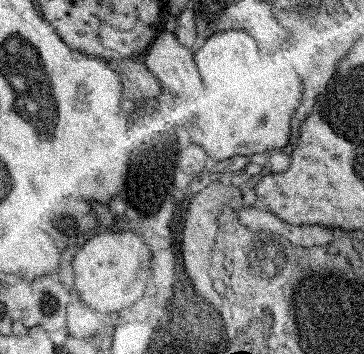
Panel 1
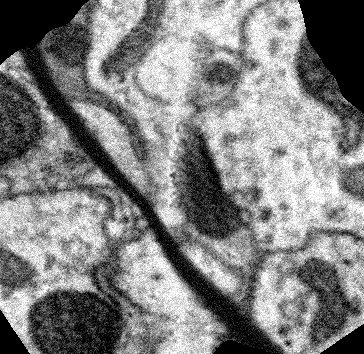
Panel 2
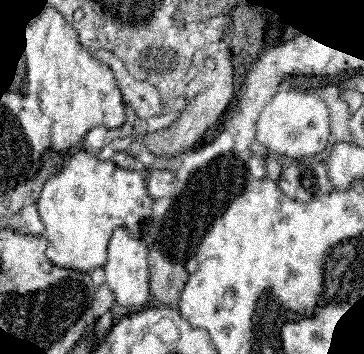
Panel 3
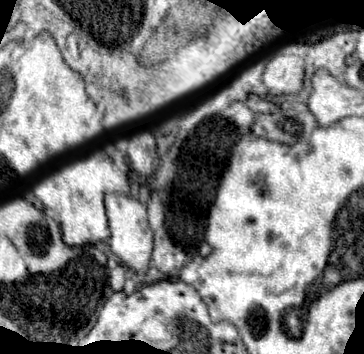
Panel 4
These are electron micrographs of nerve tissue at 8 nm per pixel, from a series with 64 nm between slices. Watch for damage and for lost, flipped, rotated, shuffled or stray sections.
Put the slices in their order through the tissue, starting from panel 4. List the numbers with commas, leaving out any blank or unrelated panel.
4, 2, 3, 1

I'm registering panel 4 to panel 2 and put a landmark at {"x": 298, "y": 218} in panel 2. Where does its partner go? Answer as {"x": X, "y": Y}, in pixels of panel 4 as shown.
{"x": 233, "y": 297}

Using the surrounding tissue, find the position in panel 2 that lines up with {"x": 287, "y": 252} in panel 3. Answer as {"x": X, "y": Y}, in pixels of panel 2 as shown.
{"x": 285, "y": 120}

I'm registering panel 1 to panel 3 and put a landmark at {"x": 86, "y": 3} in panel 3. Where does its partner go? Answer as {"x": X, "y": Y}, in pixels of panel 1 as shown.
{"x": 355, "y": 281}

